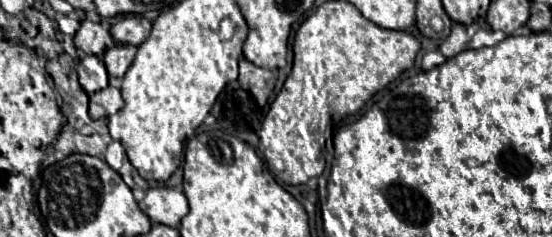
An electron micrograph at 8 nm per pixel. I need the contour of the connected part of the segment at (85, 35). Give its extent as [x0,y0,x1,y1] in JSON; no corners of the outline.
[73,19,115,57]

